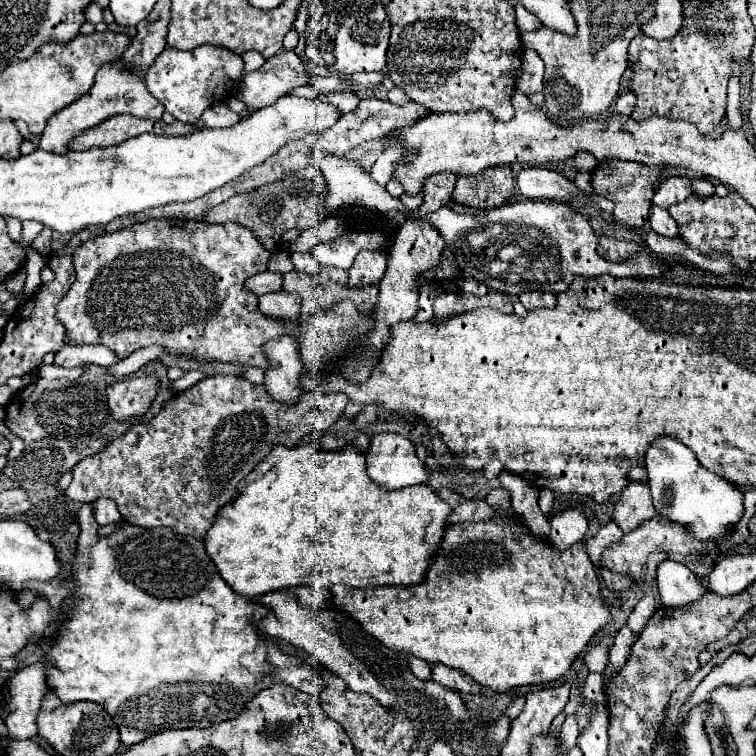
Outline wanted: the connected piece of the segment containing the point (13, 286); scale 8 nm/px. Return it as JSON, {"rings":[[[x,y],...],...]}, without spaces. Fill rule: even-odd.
{"rings":[[[19,269],[17,272],[11,274],[11,276],[8,276],[7,280],[4,282],[4,284],[6,284],[7,290],[15,294],[23,291],[23,286],[26,279],[25,273],[21,272],[20,270],[22,269]]]}

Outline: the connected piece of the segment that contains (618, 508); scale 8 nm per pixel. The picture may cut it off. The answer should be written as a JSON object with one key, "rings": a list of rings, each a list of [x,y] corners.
{"rings":[[[629,482],[623,492],[619,494],[619,500],[615,502],[613,520],[623,532],[631,532],[643,522],[657,516],[653,504],[651,504],[651,492],[647,482]]]}

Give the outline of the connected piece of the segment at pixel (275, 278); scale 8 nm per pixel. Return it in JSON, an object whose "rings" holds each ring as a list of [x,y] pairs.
{"rings":[[[269,270],[259,272],[255,276],[251,276],[249,282],[245,282],[245,290],[255,294],[255,296],[263,296],[269,292],[279,292],[281,290],[281,274],[273,274]]]}

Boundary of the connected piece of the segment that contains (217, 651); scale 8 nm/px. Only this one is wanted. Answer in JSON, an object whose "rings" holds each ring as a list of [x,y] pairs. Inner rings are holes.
{"rings":[[[92,502],[83,504],[79,510],[79,526],[81,526],[81,534],[79,534],[79,542],[77,542],[77,554],[75,554],[75,570],[73,576],[77,578],[77,586],[73,590],[73,594],[79,598],[69,622],[65,622],[53,642],[53,652],[51,646],[45,644],[45,640],[41,640],[37,646],[27,646],[23,650],[23,664],[35,664],[37,660],[41,660],[43,654],[49,654],[53,658],[53,666],[47,668],[47,682],[49,688],[53,688],[57,692],[57,696],[69,704],[69,702],[79,702],[79,700],[93,700],[97,704],[101,704],[115,720],[115,724],[119,726],[121,732],[121,742],[125,746],[133,746],[161,730],[177,730],[177,728],[207,728],[211,724],[217,722],[225,722],[231,720],[233,716],[237,716],[245,704],[263,688],[269,688],[271,684],[287,684],[291,688],[297,688],[305,694],[321,694],[323,690],[323,680],[317,676],[319,674],[319,666],[299,658],[299,656],[291,656],[291,654],[283,654],[277,640],[267,638],[261,630],[259,630],[259,622],[263,620],[263,616],[269,614],[269,608],[265,604],[259,602],[251,602],[243,596],[239,596],[237,592],[231,590],[231,586],[219,576],[215,564],[211,562],[211,558],[205,554],[203,542],[193,538],[193,536],[181,536],[177,532],[173,532],[171,528],[137,528],[123,522],[122,526],[111,536],[97,536],[97,528],[99,524],[95,522],[93,515]]]}

